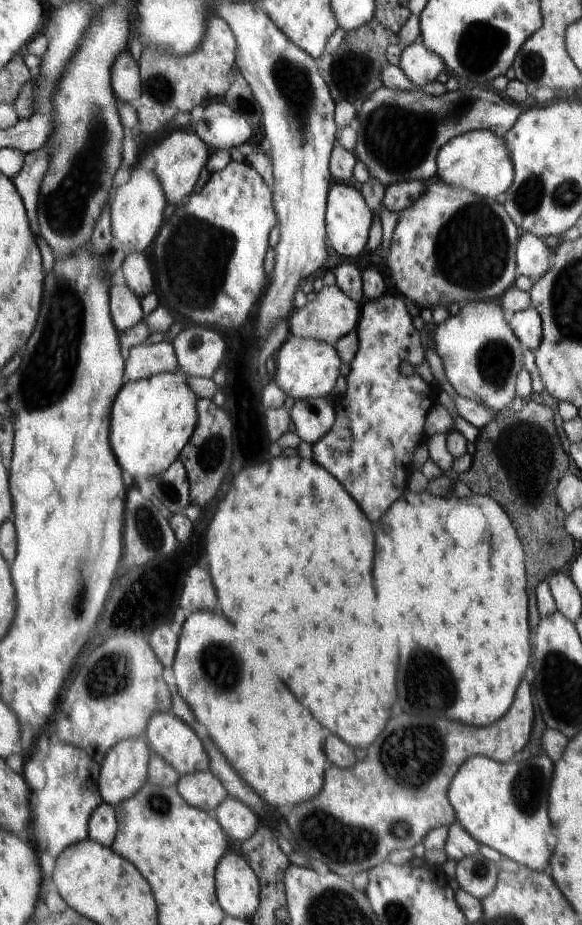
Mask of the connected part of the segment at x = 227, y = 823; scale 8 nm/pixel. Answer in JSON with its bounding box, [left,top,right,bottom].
[214,794,261,843]

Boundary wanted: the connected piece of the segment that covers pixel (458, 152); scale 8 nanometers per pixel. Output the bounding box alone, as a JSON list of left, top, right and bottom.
[434,129,514,197]

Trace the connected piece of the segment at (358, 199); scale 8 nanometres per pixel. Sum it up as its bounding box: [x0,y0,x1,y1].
[325,181,374,258]

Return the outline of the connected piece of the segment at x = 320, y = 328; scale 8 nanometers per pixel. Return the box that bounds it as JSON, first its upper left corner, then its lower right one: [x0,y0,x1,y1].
[288,283,360,346]

